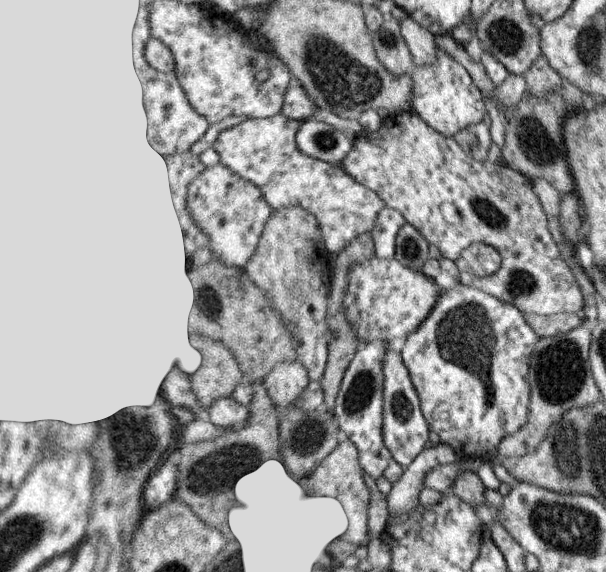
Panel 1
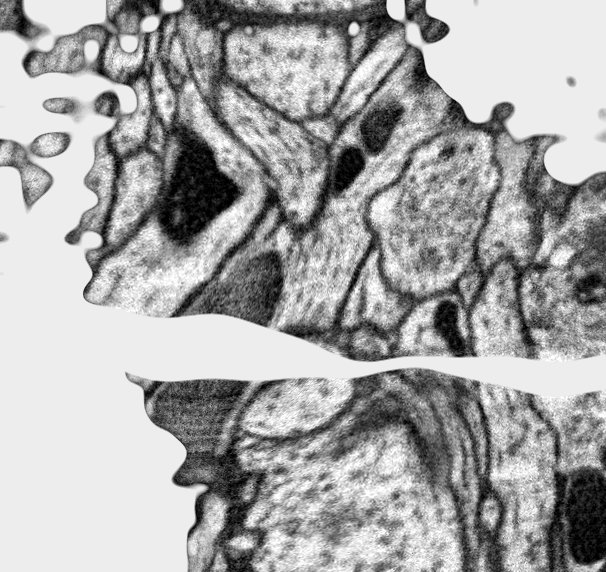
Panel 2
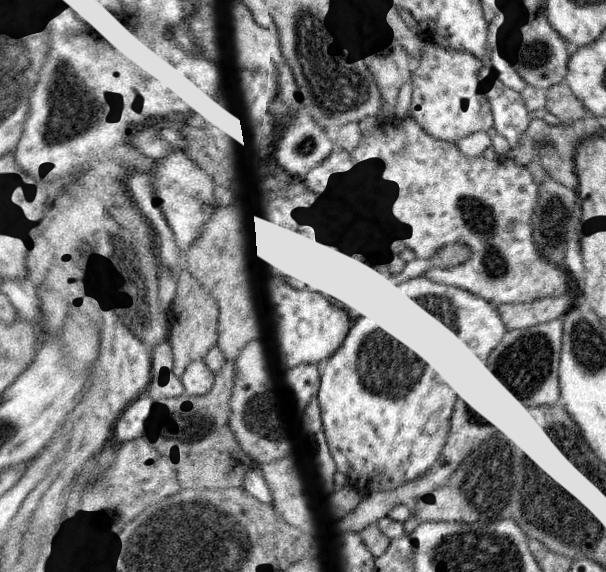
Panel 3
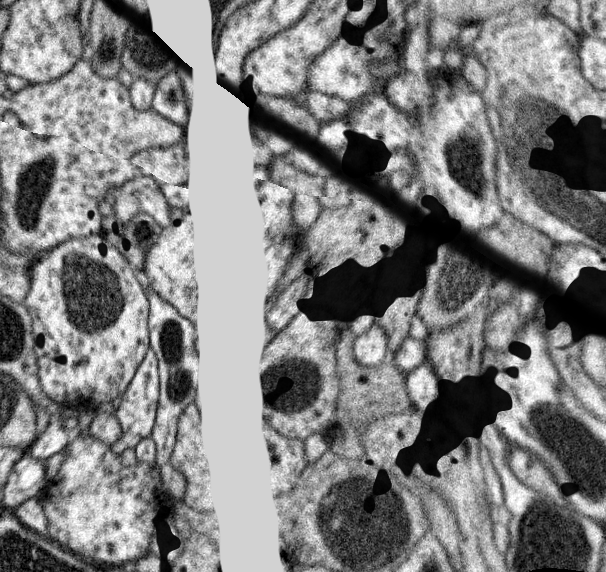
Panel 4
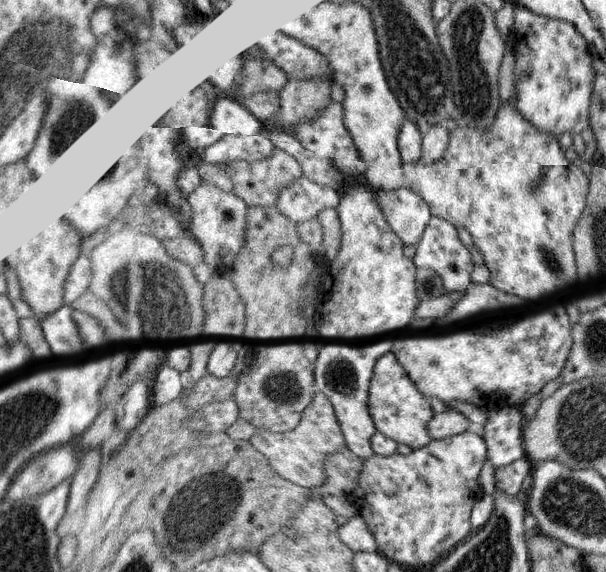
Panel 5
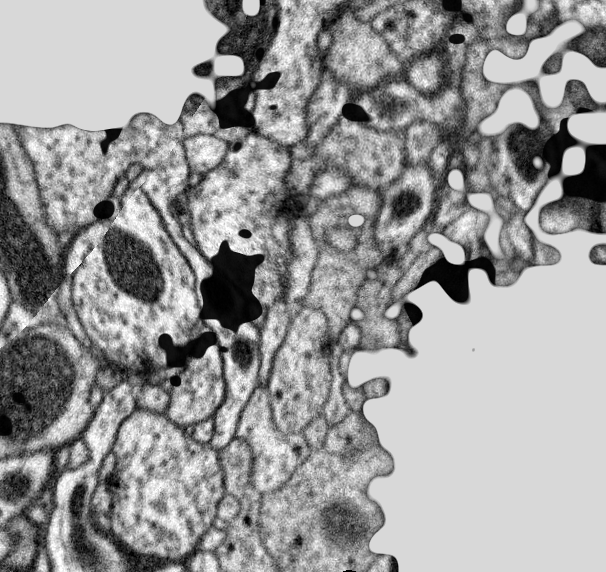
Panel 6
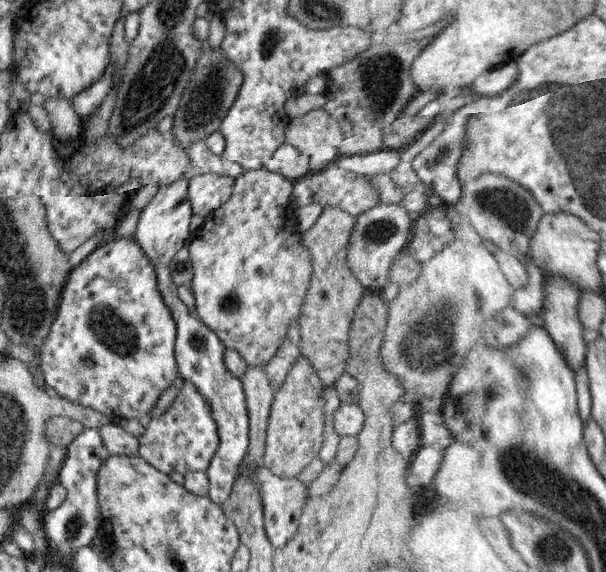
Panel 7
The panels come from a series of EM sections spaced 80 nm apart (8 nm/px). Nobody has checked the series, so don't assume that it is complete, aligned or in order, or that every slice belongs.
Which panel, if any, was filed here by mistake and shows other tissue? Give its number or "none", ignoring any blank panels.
2

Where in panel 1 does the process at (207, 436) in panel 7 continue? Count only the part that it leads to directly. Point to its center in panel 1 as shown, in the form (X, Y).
(406, 432)

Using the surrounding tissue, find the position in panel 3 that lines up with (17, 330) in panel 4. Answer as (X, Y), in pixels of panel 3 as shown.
(504, 363)

